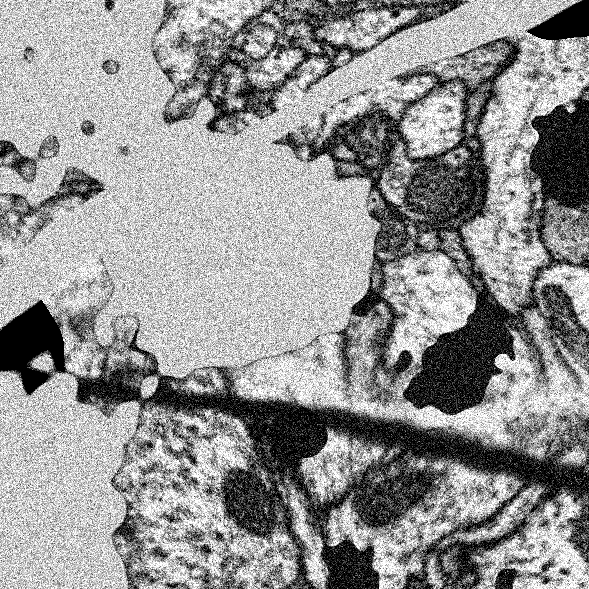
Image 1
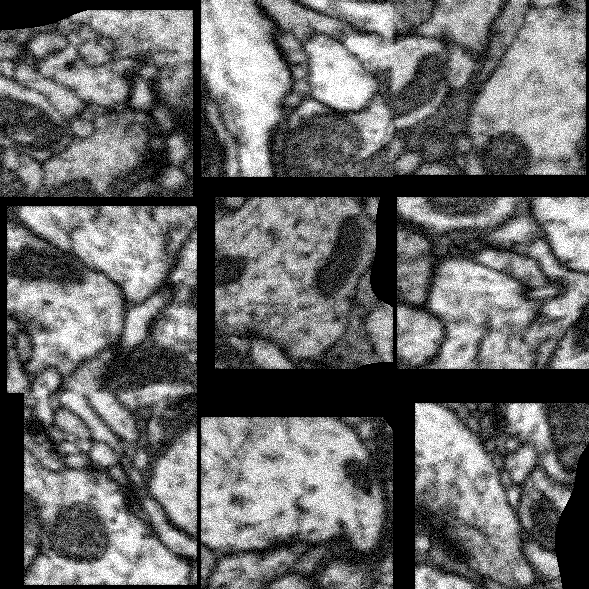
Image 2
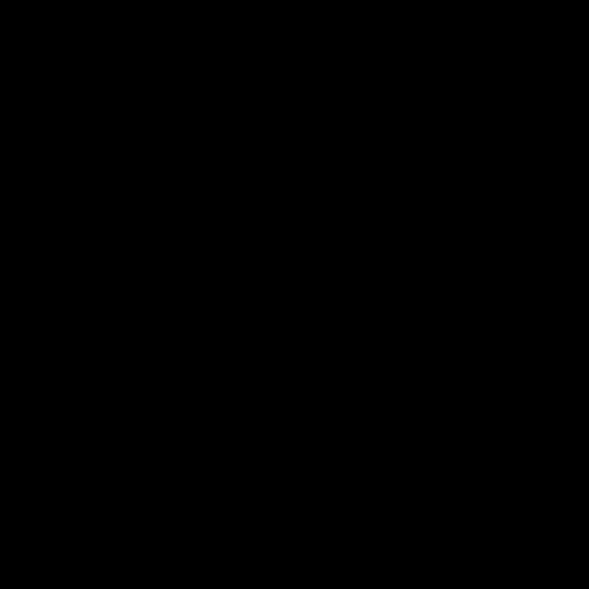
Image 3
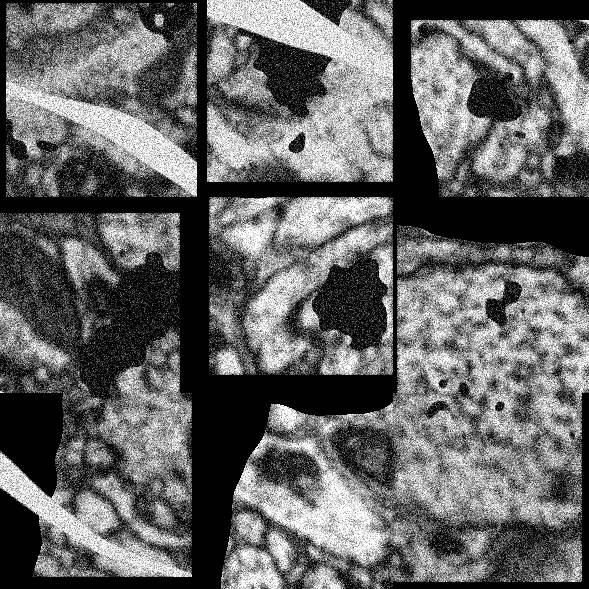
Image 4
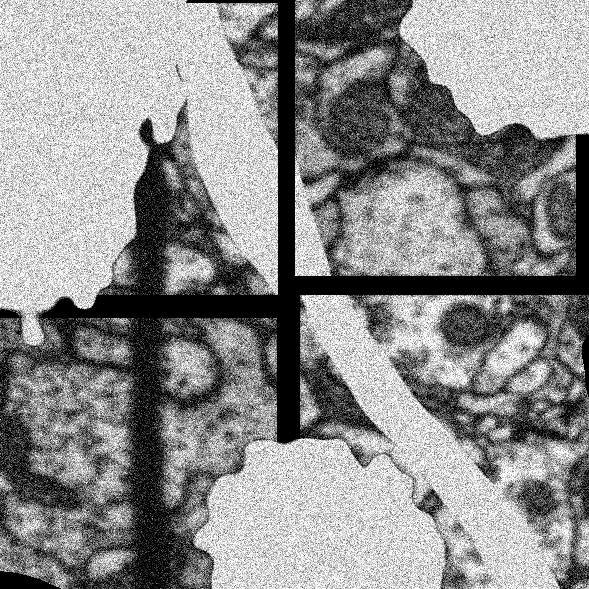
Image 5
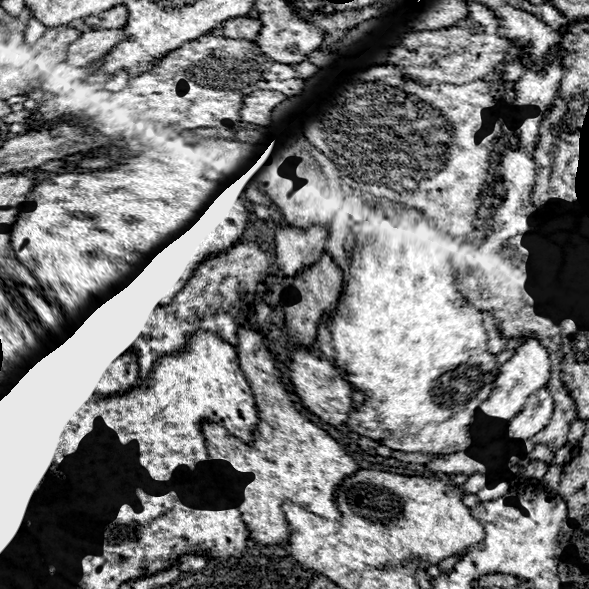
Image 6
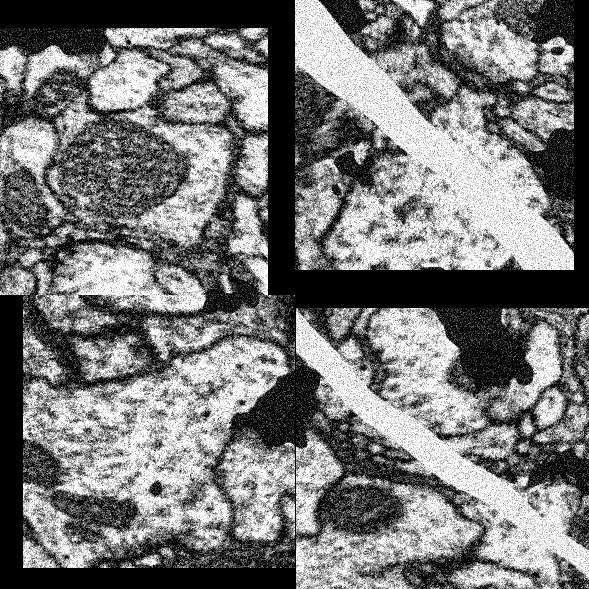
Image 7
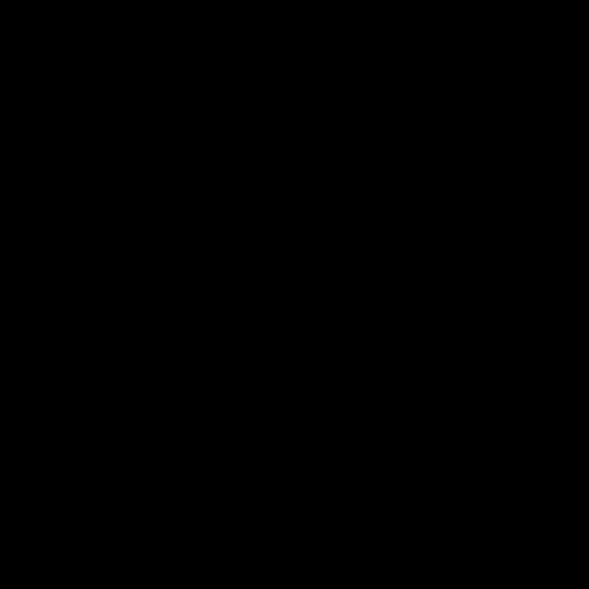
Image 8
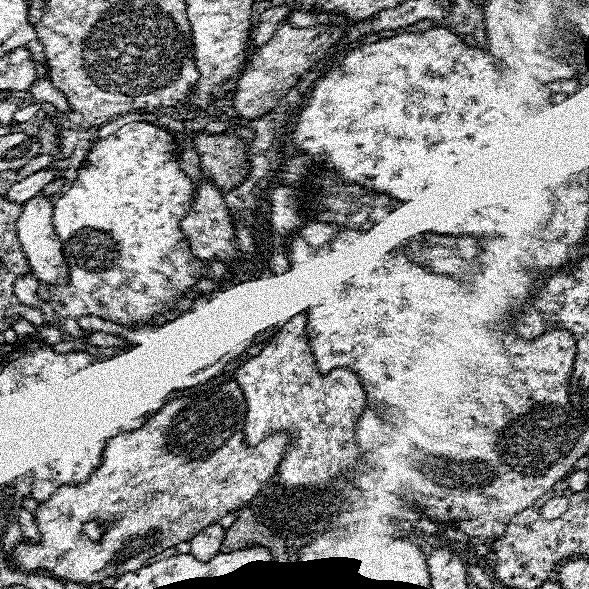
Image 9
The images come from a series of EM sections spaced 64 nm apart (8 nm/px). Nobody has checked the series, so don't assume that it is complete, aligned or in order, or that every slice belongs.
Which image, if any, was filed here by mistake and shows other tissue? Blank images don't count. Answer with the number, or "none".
4

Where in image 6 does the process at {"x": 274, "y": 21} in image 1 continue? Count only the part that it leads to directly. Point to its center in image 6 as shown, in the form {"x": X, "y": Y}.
{"x": 193, "y": 95}

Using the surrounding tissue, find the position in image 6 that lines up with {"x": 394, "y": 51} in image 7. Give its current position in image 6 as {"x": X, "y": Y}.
{"x": 49, "y": 129}

